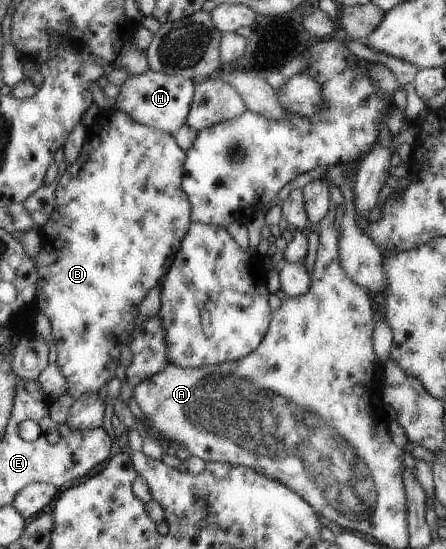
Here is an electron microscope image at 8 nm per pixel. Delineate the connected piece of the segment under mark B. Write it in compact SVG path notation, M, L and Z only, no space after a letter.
M103 109L96 121L86 128L86 140L78 160L68 165L62 178L58 181L55 190L54 212L45 225L39 229L41 236L41 247L38 255L34 258L37 266L38 280L35 300L30 309L31 313L42 312L48 317L51 324L53 342L57 346L56 364L61 370L68 383L66 392L79 399L82 395L98 393L99 389L108 383L114 376L116 368L120 365L120 354L122 348L131 343L130 335L135 330L135 320L139 311L140 303L145 299L147 292L150 292L159 282L163 280L180 248L182 239L188 232L191 219L191 204L189 196L181 187L183 166L186 160L185 150L182 150L176 142L175 135L164 132L136 122L125 112Z

